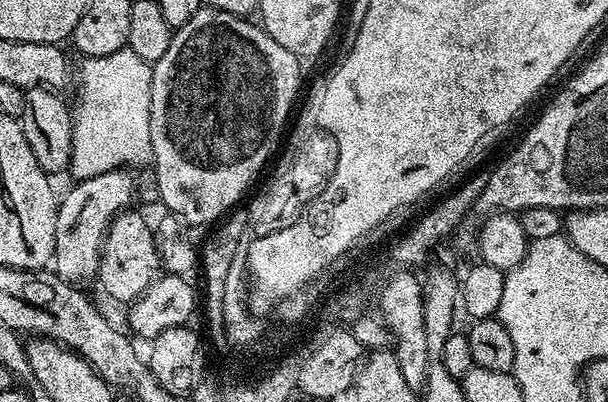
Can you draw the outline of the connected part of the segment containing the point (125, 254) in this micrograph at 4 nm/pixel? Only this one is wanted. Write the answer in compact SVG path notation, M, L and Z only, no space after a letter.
M126 209L113 219L109 232L105 235L105 242L101 253L101 270L99 272L99 284L113 299L118 299L123 305L129 305L140 299L145 290L152 285L162 270L160 253L156 249L156 237L154 228L145 224L145 219L134 209Z

